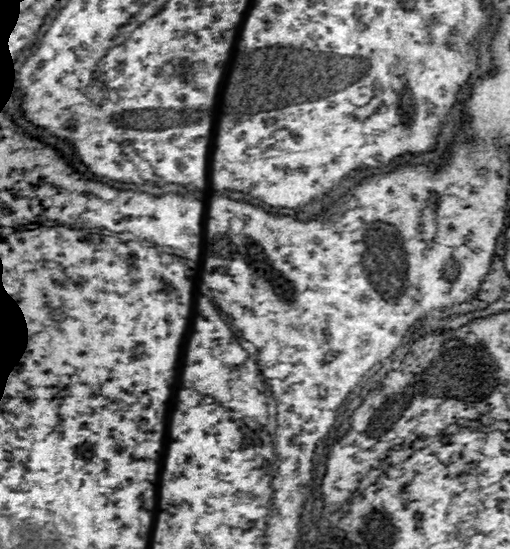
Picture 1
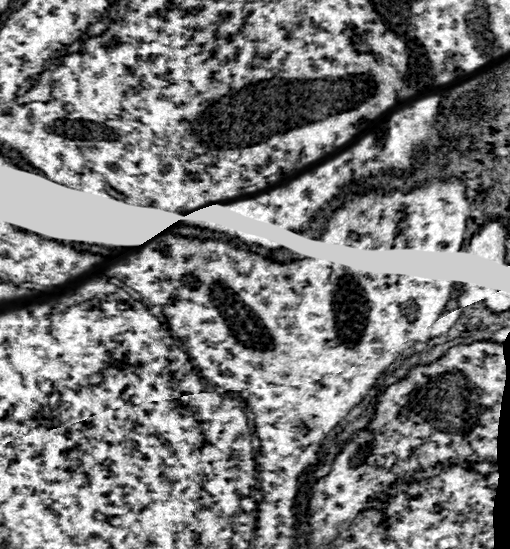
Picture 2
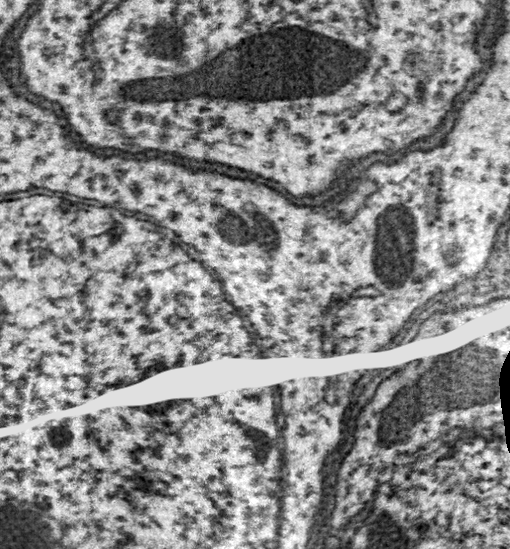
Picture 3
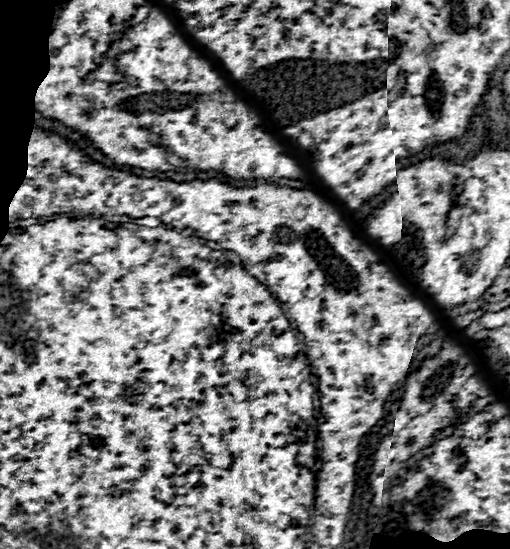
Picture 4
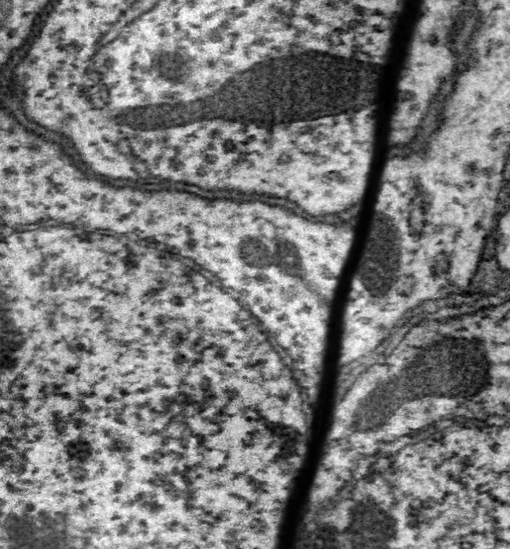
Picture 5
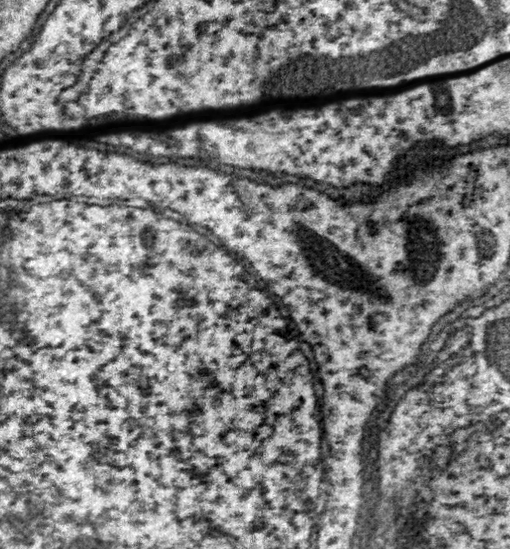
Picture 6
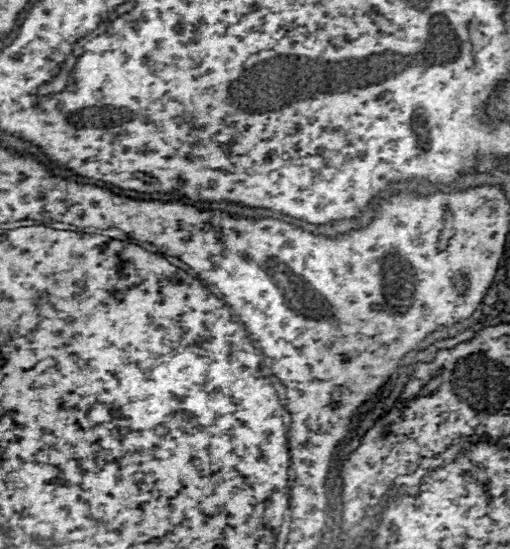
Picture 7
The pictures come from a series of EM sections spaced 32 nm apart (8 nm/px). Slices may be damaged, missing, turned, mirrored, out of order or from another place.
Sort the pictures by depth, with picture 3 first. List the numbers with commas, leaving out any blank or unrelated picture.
3, 5, 1, 4, 2, 7, 6

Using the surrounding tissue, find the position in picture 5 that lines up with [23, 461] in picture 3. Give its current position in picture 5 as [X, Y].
[41, 473]

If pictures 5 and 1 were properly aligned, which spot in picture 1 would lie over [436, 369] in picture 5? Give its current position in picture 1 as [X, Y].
[445, 371]

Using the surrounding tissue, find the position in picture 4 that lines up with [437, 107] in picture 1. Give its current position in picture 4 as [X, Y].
[464, 89]

